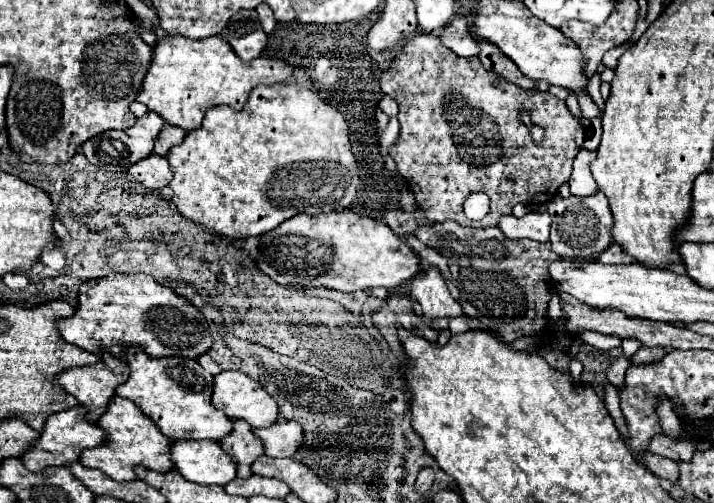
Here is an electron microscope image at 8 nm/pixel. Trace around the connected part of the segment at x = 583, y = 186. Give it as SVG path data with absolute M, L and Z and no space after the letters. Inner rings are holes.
M581 149L581 151L575 155L573 175L571 175L571 179L569 179L571 195L589 197L589 195L595 195L595 193L599 191L593 175L591 175L591 169L589 169L589 163L591 163L591 161L595 161L595 153L593 153L593 151Z

